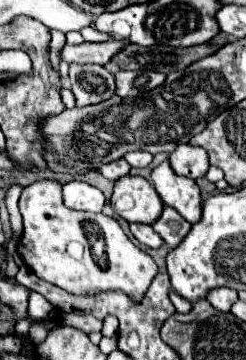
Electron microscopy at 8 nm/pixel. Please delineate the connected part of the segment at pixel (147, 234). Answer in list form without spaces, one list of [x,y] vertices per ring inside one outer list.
[[[131,223],[131,233],[133,237],[145,245],[145,247],[151,247],[151,249],[157,249],[163,245],[163,239],[153,231],[151,225],[145,225],[145,223]]]

